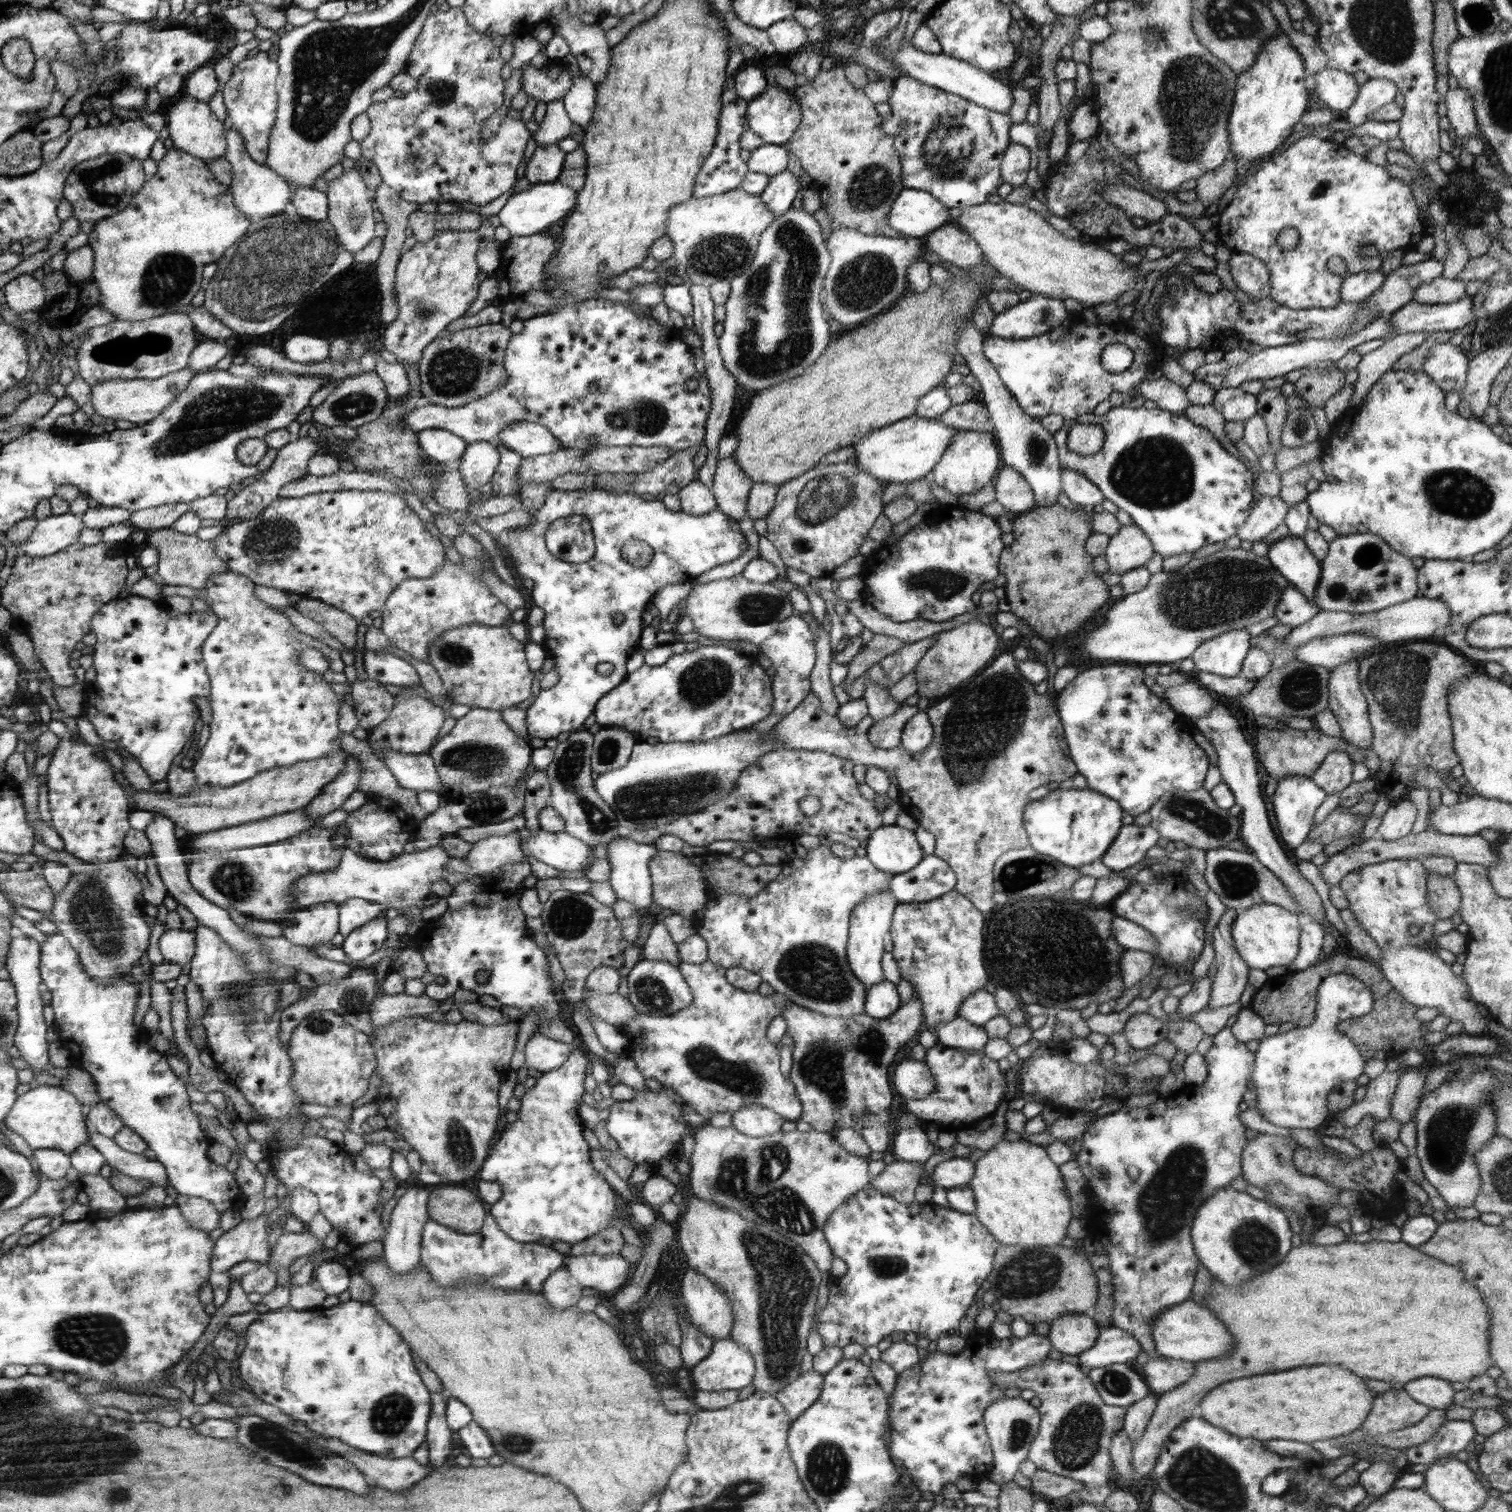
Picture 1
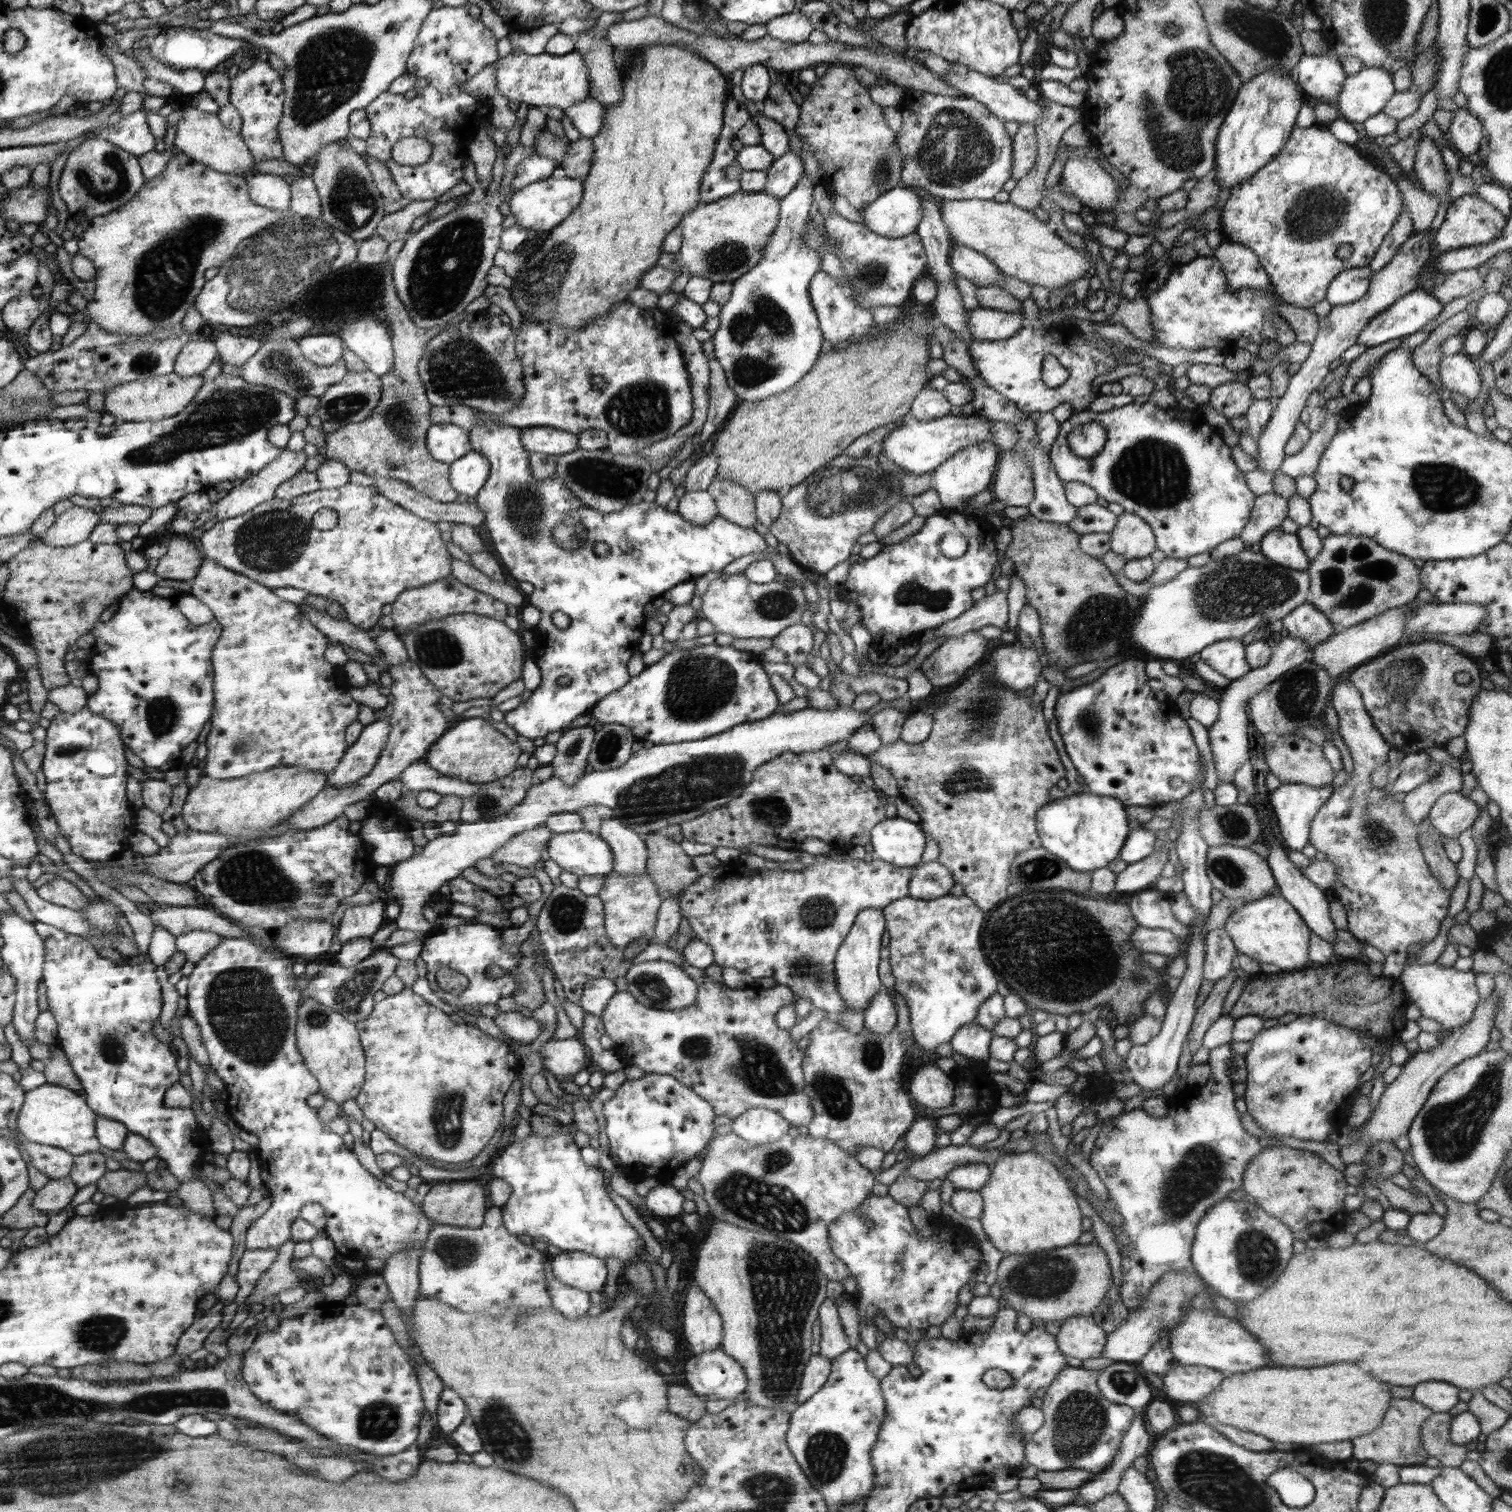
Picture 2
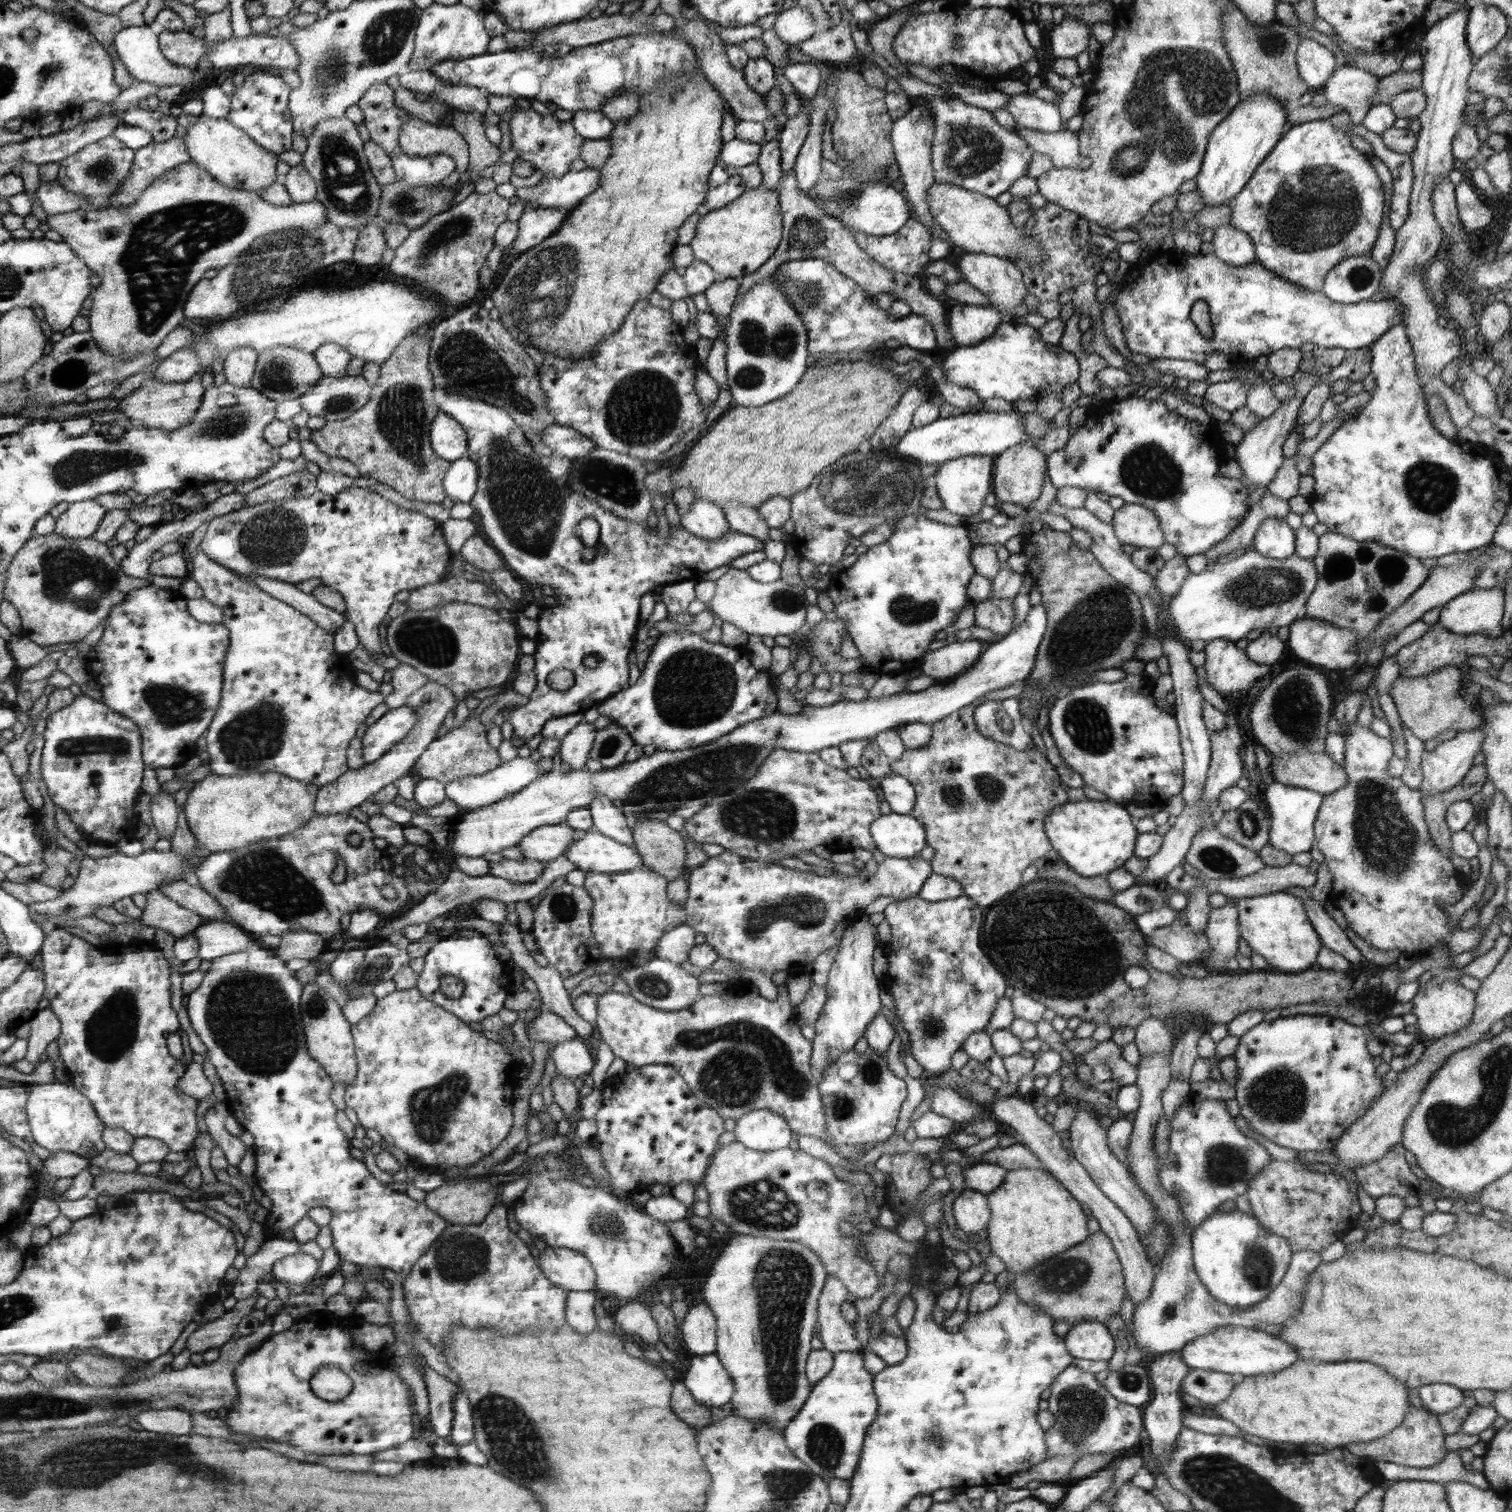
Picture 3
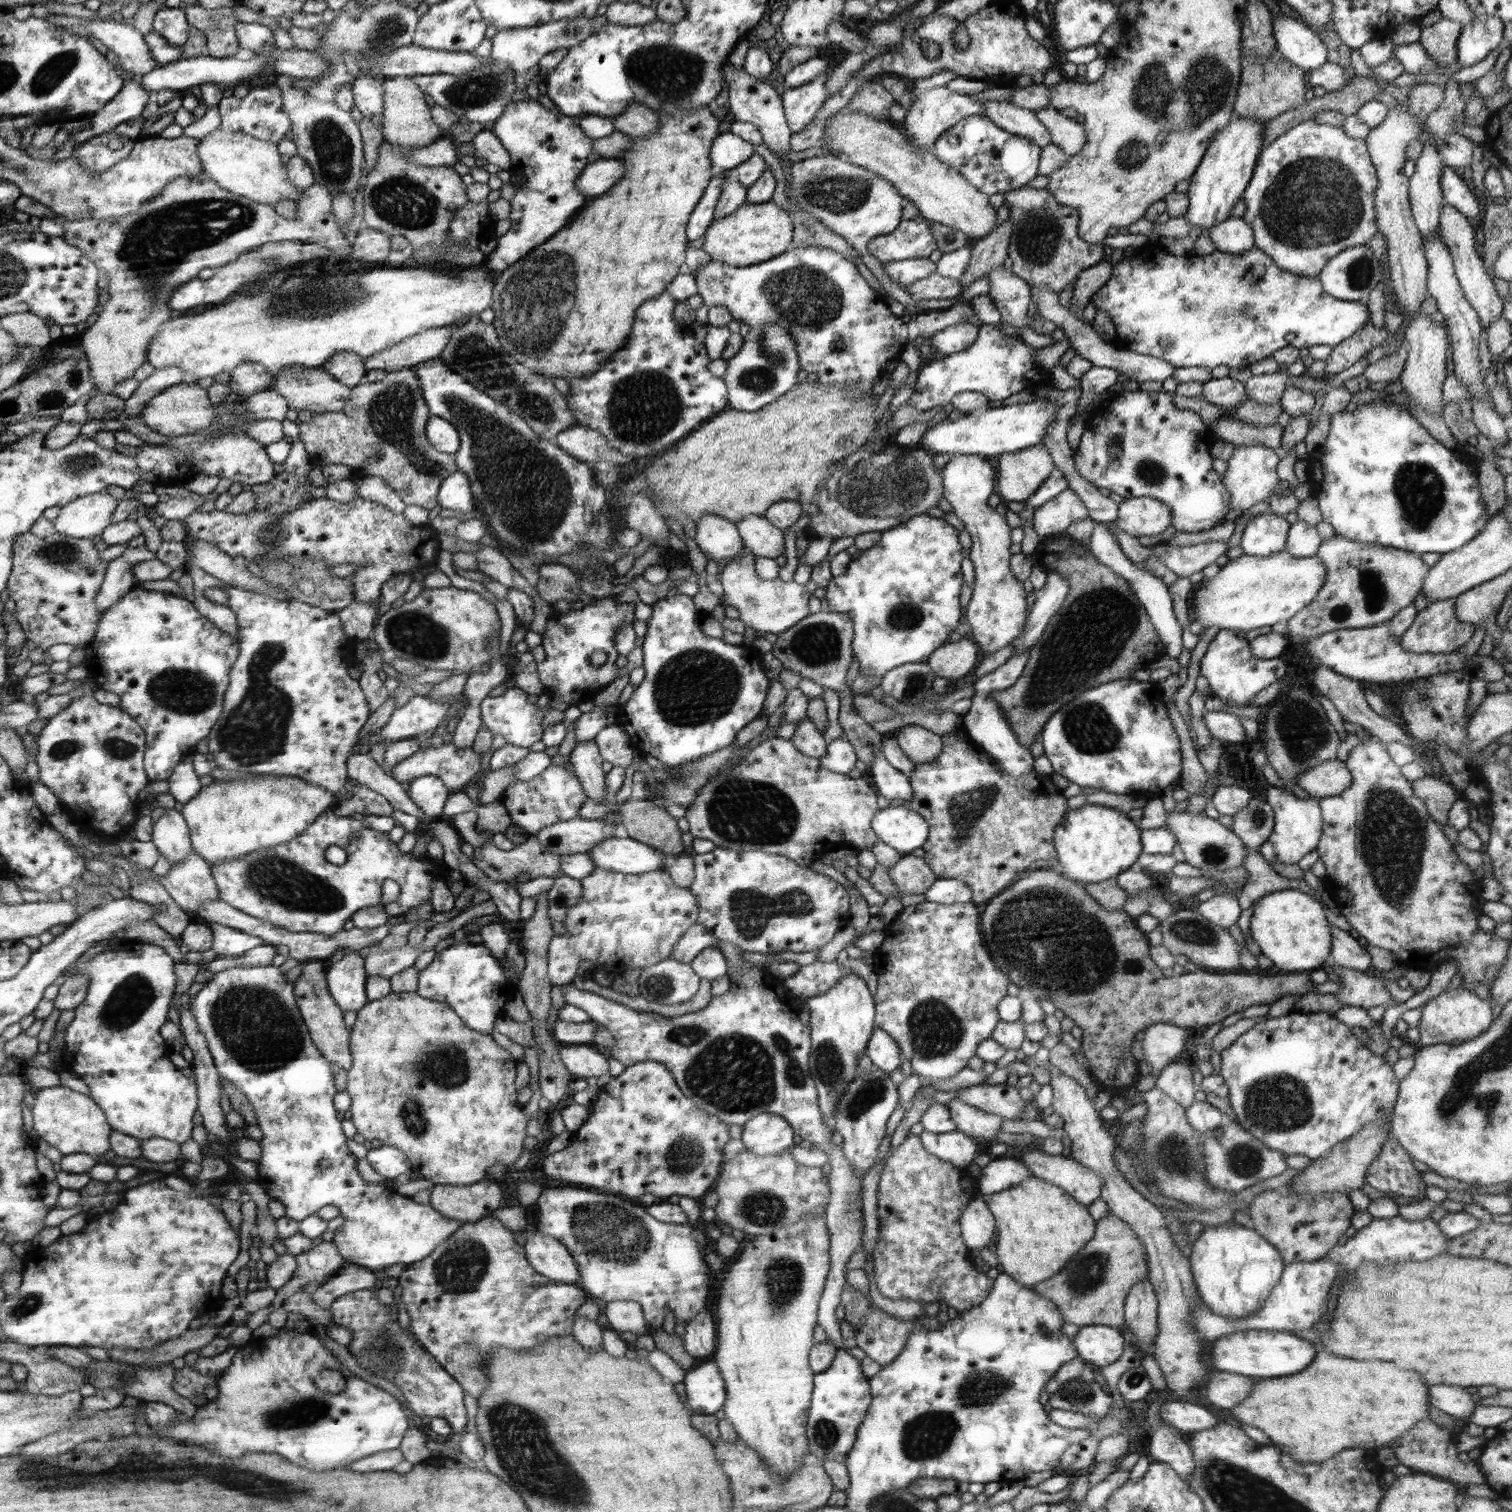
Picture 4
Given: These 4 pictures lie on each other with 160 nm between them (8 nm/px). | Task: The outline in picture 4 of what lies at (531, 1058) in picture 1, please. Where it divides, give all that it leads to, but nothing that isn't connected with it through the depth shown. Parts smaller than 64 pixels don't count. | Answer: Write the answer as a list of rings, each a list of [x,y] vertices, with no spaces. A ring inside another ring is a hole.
[[[561,1045],[559,1056],[565,1068],[574,1078],[598,1078],[610,1071],[611,1058],[607,1053],[600,1054],[595,1046],[589,1045]]]

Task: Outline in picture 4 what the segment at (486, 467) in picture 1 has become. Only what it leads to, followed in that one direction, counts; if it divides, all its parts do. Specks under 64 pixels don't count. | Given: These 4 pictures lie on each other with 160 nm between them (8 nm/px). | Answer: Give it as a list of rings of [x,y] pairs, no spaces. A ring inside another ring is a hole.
[[[457,470],[443,480],[443,484],[439,488],[438,498],[442,509],[467,514],[470,514],[476,502],[471,489],[471,481],[466,472],[461,470]]]

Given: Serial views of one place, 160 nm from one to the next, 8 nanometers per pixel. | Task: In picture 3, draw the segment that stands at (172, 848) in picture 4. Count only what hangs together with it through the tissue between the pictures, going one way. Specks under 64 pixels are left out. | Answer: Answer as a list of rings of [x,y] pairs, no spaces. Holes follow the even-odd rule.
[[[167,791],[152,795],[150,803],[151,827],[155,828],[160,835],[160,839],[171,840],[178,826],[179,807],[176,805],[174,797]]]

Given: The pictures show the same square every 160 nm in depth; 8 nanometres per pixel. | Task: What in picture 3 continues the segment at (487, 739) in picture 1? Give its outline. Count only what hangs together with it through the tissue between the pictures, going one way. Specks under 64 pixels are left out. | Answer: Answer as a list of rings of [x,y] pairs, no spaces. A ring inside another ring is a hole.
[[[476,717],[464,724],[454,726],[451,730],[444,731],[440,738],[432,742],[423,752],[410,774],[415,779],[433,779],[446,785],[465,776],[486,774],[502,763],[503,759],[499,756],[498,748],[492,748],[486,742],[484,726]]]

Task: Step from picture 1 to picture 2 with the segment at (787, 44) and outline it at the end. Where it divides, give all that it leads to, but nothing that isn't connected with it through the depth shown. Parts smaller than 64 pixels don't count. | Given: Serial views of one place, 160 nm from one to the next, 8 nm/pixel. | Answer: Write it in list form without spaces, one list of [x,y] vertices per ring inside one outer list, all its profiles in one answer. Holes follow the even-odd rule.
[[[800,10],[779,16],[765,26],[769,36],[793,44],[809,41],[811,33],[815,31],[815,26],[811,24],[811,17]]]

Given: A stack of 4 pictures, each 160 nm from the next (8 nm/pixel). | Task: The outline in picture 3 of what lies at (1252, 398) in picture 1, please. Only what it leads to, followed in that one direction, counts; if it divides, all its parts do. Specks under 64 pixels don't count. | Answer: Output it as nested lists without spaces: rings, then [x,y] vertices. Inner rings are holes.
[[[1238,379],[1209,384],[1205,392],[1207,403],[1215,404],[1222,410],[1233,413],[1242,408],[1247,401],[1248,386]]]

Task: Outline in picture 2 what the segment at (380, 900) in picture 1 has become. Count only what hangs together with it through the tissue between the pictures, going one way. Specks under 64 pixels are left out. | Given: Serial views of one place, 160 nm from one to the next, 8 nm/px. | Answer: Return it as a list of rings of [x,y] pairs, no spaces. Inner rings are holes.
[[[838,706],[830,710],[805,707],[790,713],[774,713],[768,718],[751,723],[739,724],[730,731],[724,731],[720,735],[712,735],[707,739],[691,740],[688,743],[655,744],[651,748],[642,747],[633,752],[630,758],[620,767],[612,770],[592,771],[584,773],[574,786],[567,786],[563,780],[552,777],[552,780],[534,784],[524,800],[513,806],[509,811],[500,813],[491,819],[480,819],[473,823],[457,824],[455,833],[440,835],[423,846],[423,853],[413,856],[410,860],[396,863],[391,867],[380,870],[380,873],[369,874],[369,879],[379,879],[385,894],[400,907],[400,913],[394,922],[398,929],[412,930],[412,932],[424,932],[435,930],[424,915],[422,910],[428,905],[428,900],[434,892],[445,883],[456,877],[460,877],[465,868],[472,868],[478,860],[491,858],[499,848],[521,832],[538,828],[547,823],[553,815],[562,813],[576,813],[591,804],[604,805],[614,810],[614,816],[619,818],[624,825],[636,831],[644,840],[651,832],[660,832],[669,824],[679,824],[686,820],[695,819],[697,816],[706,815],[715,808],[723,807],[732,799],[738,798],[748,784],[752,783],[754,772],[761,764],[775,759],[777,756],[791,752],[799,753],[830,750],[833,744],[847,740],[860,728],[871,724],[873,716],[867,711],[857,711],[854,708]]]

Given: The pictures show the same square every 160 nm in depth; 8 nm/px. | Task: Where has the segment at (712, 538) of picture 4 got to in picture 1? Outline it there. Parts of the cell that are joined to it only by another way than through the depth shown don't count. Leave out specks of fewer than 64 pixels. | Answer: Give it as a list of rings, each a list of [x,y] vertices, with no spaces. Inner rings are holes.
[[[694,480],[681,488],[677,494],[680,497],[681,511],[684,513],[701,516],[716,511],[718,508],[714,493],[698,480]]]

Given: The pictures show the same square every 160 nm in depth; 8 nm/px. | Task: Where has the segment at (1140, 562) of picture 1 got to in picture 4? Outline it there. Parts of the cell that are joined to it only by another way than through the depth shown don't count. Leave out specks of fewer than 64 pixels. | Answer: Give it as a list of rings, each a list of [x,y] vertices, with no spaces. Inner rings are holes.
[[[1152,497],[1126,498],[1118,506],[1115,522],[1130,536],[1158,536],[1171,526],[1172,512]]]

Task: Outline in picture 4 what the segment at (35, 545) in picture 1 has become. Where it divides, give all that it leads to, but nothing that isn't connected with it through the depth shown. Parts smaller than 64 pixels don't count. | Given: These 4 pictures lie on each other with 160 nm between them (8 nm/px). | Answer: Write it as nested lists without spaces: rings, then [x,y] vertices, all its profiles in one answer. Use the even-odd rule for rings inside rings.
[[[107,491],[97,492],[66,504],[53,524],[60,536],[93,539],[111,525],[118,506],[119,500]]]

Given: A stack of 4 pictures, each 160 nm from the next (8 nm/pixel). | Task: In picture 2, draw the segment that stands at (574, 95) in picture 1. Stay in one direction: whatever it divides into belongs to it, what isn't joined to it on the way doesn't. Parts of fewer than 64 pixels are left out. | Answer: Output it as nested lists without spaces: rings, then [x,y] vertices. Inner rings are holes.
[[[588,96],[587,100],[575,103],[564,112],[582,137],[592,138],[602,128],[604,111],[598,101]]]

